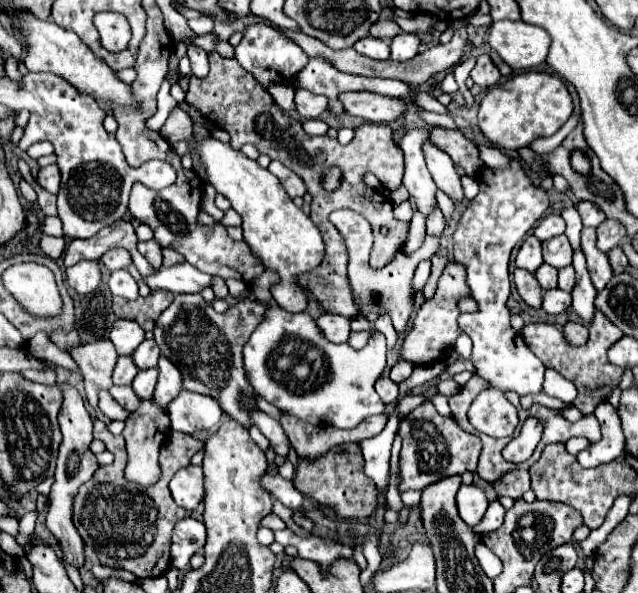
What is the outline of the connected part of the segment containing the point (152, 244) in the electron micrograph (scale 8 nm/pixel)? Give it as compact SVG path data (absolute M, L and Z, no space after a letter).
M148 240L148 242L138 242L138 252L154 266L160 268L162 266L162 248L156 240Z

